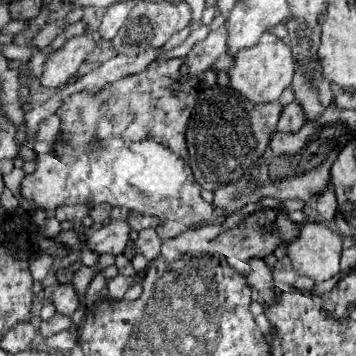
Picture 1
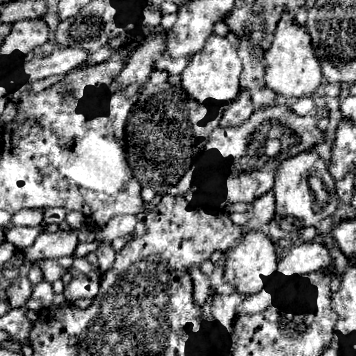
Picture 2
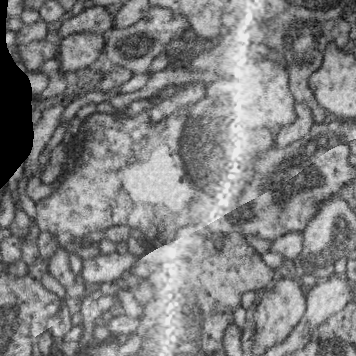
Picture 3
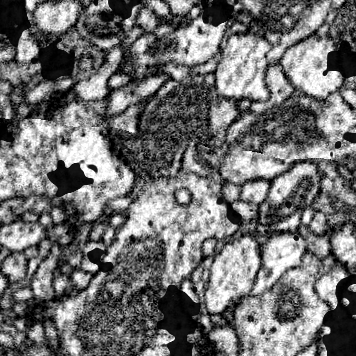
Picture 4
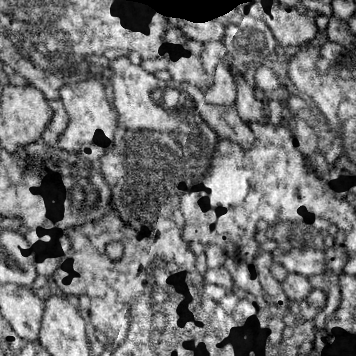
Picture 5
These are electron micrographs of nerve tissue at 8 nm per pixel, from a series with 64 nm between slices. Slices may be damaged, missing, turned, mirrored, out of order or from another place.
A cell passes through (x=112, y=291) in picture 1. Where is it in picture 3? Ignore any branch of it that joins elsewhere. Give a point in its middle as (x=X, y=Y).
(x=123, y=326)

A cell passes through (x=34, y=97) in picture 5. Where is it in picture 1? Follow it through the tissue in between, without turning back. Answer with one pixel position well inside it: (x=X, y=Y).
(x=346, y=62)

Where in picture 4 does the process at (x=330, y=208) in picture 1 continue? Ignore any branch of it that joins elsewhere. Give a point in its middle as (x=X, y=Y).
(x=254, y=190)

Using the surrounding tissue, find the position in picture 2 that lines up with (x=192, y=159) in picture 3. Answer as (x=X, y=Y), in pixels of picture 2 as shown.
(x=128, y=147)

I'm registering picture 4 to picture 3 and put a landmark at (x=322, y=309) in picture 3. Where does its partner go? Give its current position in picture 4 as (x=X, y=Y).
(x=282, y=262)

